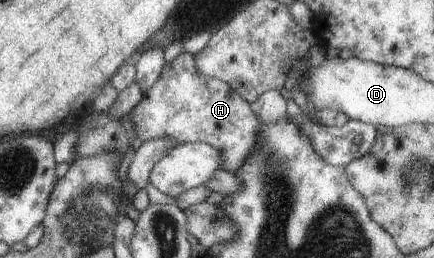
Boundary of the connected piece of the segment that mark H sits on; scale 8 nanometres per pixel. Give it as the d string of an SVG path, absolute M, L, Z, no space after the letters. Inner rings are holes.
M182 51L176 59L166 62L156 83L143 92L140 103L128 113L142 142L170 135L177 144L202 142L222 151L224 171L238 173L246 155L258 145L262 125L248 103L225 81L206 77L196 70L194 55Z

